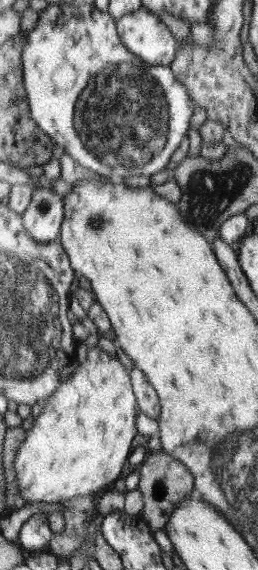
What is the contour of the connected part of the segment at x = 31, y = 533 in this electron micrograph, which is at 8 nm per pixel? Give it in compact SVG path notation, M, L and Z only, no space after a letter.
M48 513L35 514L25 521L16 543L22 550L27 550L31 554L47 550L53 532L49 529Z

